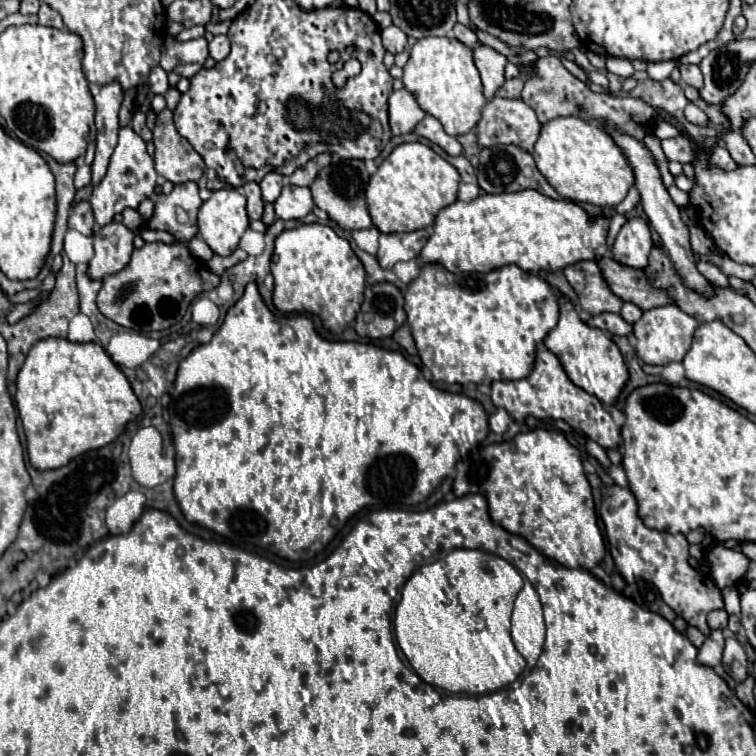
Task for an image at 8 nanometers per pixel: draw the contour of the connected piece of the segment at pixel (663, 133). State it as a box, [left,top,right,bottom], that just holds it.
[653,121,679,139]

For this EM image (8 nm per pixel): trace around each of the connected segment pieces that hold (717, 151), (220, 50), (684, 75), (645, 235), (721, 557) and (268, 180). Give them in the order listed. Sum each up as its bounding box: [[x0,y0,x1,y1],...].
[[711,145,737,171],[209,35,229,61],[679,65,703,89],[611,217,653,269],[705,545,749,589],[261,171,283,203]]

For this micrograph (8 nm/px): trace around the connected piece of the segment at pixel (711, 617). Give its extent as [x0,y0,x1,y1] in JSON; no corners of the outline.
[707,609,727,629]

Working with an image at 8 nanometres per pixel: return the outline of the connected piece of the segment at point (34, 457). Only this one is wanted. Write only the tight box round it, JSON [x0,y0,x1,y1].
[15,337,141,471]

